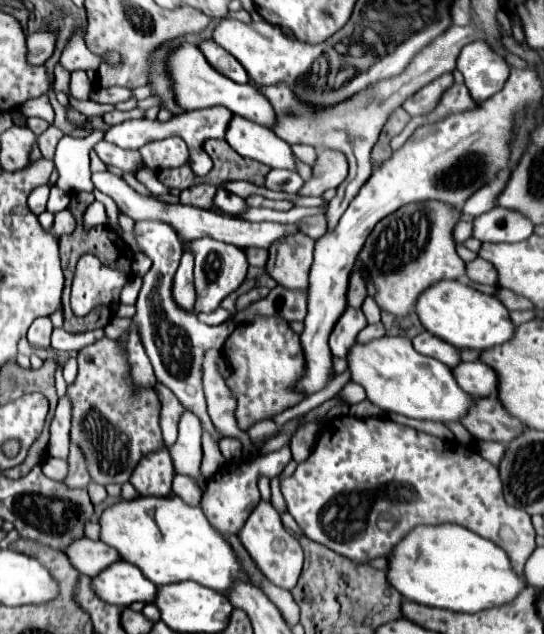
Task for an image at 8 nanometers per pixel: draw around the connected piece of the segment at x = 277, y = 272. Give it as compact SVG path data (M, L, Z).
M297 232L269 248L269 260L265 264L267 274L287 290L307 292L309 270L313 264L313 240Z

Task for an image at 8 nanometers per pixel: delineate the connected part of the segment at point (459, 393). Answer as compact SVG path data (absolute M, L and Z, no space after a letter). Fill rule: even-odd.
M383 336L371 340L369 344L355 344L349 350L347 364L353 382L361 384L367 392L367 398L373 404L381 406L385 412L447 424L461 420L475 404L475 398L457 386L457 380L449 366L437 362L435 358L419 354L411 346L411 340L403 336Z

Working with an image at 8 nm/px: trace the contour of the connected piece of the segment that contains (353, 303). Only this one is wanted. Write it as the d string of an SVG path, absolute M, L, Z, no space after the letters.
M355 272L355 276L349 278L349 290L347 290L347 306L351 308L361 308L363 300L367 298L367 290L365 290L365 282L361 278L359 272Z

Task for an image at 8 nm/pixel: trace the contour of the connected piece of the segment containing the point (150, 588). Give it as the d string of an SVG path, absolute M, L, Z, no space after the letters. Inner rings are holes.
M125 560L115 562L113 566L105 568L97 578L93 578L93 588L101 600L119 608L127 608L133 602L153 604L159 590L143 576L137 566Z

